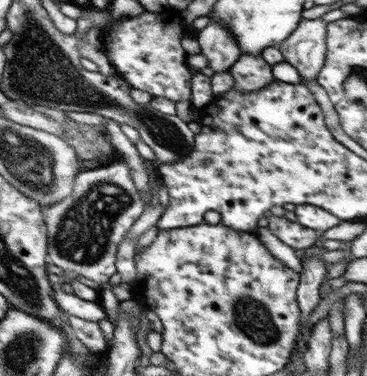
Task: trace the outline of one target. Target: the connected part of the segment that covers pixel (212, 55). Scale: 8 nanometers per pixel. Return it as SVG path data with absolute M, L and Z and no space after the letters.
M214 17L205 28L198 31L200 51L216 73L224 73L239 59L242 54L236 39L230 31Z

